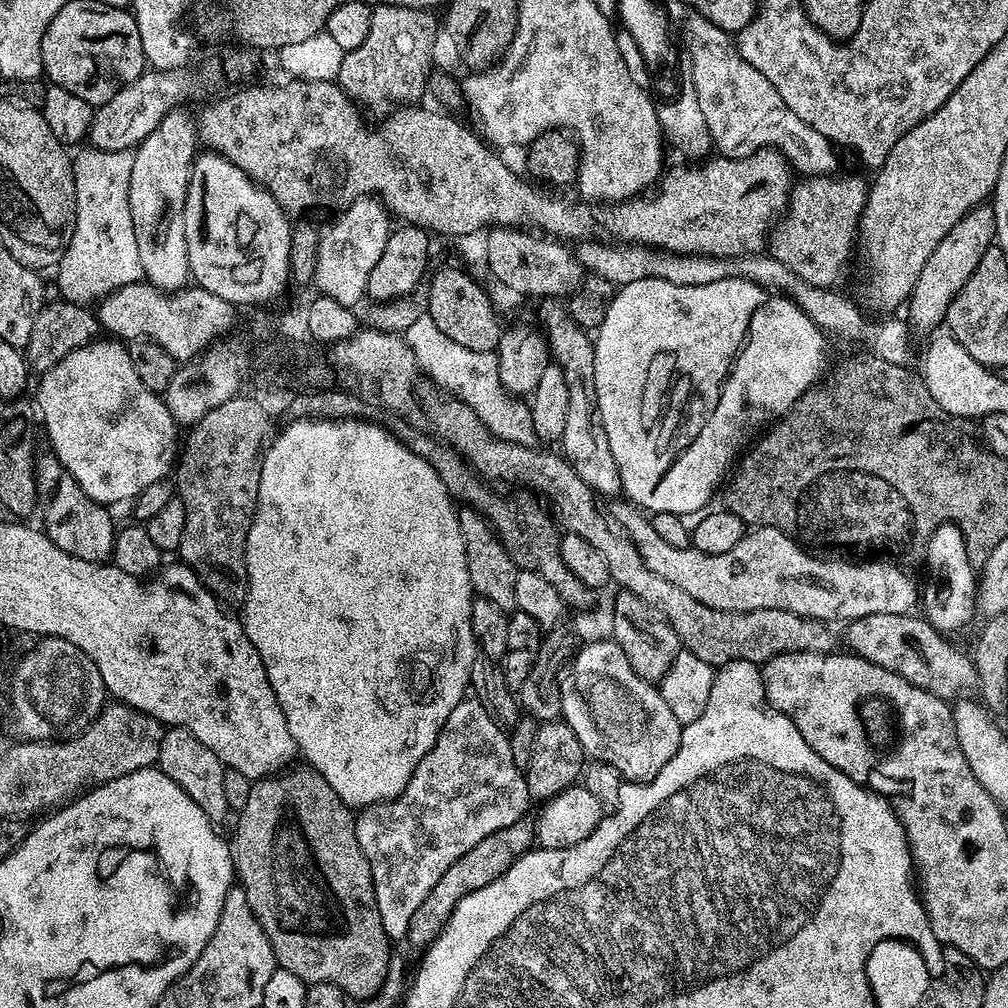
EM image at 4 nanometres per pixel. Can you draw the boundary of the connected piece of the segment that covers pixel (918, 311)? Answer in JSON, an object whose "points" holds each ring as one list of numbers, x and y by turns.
{"points":[[985,202,966,213,958,226,954,226,954,230,950,230,950,234,946,234,938,246,934,246,934,254,930,254,926,266,922,266,922,274,918,274,918,282,914,282,914,290,908,296,906,320,913,333,932,334,939,329,936,328,939,324,941,327,945,323,950,302,960,293,962,286,970,282,972,275,980,271,986,250,996,243,996,215,991,203]]}

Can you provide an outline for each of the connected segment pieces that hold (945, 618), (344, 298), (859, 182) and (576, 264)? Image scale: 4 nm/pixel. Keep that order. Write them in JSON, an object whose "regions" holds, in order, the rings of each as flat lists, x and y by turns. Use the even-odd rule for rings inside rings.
{"regions":[[[939,524,930,534,928,544,922,550,922,557,928,563,928,585,922,588,923,619,929,620,938,631,945,634,960,632,972,620,972,615,978,612,978,576,974,565,966,554,966,544,962,538,962,530,956,524]],[[375,196,358,198,349,208,339,213,337,220,340,221,325,236,323,233,316,245,314,284,320,287,319,291,323,295,346,308,352,308,360,299,365,299,370,270,378,266,378,258,382,258,382,250,386,250,388,234,393,231,394,224,388,209]],[[825,174,793,183,788,207,770,233,770,255,810,286,832,288,858,244,860,215,866,206,867,179]],[[503,226,493,227,489,231,489,241,487,243,487,257,489,258,491,279,505,283,511,289,518,290,526,298,532,298,532,296,540,296,539,298,571,297,573,293,581,291,586,277,586,269,580,263,579,255,573,249,571,252,567,248,568,246,567,243,555,238,541,238,528,230]]]}

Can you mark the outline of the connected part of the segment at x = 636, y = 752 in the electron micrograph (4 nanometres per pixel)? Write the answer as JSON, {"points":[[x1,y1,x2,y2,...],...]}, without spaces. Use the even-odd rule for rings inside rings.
{"points":[[615,640,585,643,567,665,560,690,560,715,574,730,585,753,621,772,625,781,653,780,658,770,674,758,682,725,666,706,659,687,637,674]]}

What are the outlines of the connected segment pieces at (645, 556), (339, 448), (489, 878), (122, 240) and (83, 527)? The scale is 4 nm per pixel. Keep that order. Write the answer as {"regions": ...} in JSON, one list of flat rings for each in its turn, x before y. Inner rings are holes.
{"regions":[[[623,502,624,504,616,504,610,511,611,519,617,528,631,540,632,544,638,550,638,554,642,558,642,562,646,562,646,566,658,576,664,578,666,582,670,582,673,586,678,586,678,590,686,590,686,594,690,594,690,598,694,598,698,602,702,602,702,606,710,606,714,610,722,610,723,612,753,612,754,610,786,610,790,614,798,614,805,616,811,620,823,620,825,622,833,622,832,620,841,620,847,622,857,620,858,618,866,618,870,614,902,614,909,615,913,611,912,608,918,604,918,584,911,580,906,573,903,572,901,565,896,562,889,562,884,558,872,558,876,560,868,560,865,564,851,564,848,560,823,560,820,556,811,556,807,547,801,546,793,537,787,536,782,530,777,528,758,528,753,527,751,530,745,531,744,537,738,542,738,546,733,546,731,550,726,550,726,554,702,554,696,548,685,546,679,548,676,544,671,544,654,525,651,524,649,517,645,515,641,509,637,508,631,502]],[[296,418,293,421,281,430,280,437,278,432,264,454,256,513,252,516,244,551,248,593,242,605,242,623,254,650,258,650,258,658,262,658,266,678,270,678,270,686,278,698,278,706,282,706,286,726,290,726,299,755,305,756,310,767,330,782,330,790,334,790,349,809,363,810,399,798,422,758,430,754,446,718,450,718,450,710,465,699,467,692,464,691,468,683,469,688,473,683,472,667,478,653,474,630,470,626,474,589,462,530,458,526,457,505,430,462,414,454,414,450,406,447,385,425,383,428,380,424,371,424,373,421,368,418]],[[525,818,514,822,514,826,508,826,490,834,490,838,484,838,482,842,478,842,478,846,474,846,474,850,466,850,466,854,462,854,462,858,458,858,458,862,454,862,454,866,450,866,450,870,446,870,446,874,442,874,442,878,438,878,438,886,434,886,434,890,430,890,430,894,426,894,426,902,422,902,422,906,418,906,418,910,414,910,414,918,410,918,407,943,412,943,414,947,420,948,419,950,427,949,446,926,446,922,458,906,458,902,462,902,462,898,466,898,466,894,470,894,482,886,490,886,490,882,494,882,504,873,514,863,516,857,533,847,535,839,536,825,531,819]],[[93,147,87,151,74,156,76,221,70,242,59,257,60,269,56,272,59,295,71,304,99,301,122,286,139,284,142,280,128,193,132,152,103,152]],[[51,454,37,455,34,460,36,470,36,503,39,523,50,542,74,558,82,558,90,564,99,565,112,554,112,544,116,540,117,525,112,525,112,516,105,505,94,502,82,491,68,471]]]}

